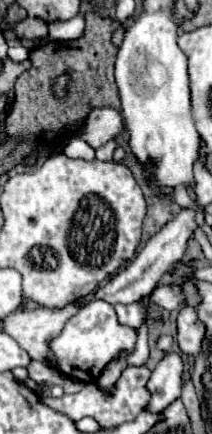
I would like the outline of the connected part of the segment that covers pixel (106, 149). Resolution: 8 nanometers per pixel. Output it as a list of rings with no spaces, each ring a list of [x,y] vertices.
[[[114,139],[108,141],[106,145],[102,145],[102,147],[96,149],[96,159],[98,161],[110,161],[112,155],[114,155],[114,151],[116,151],[116,147],[118,147],[118,143]]]

